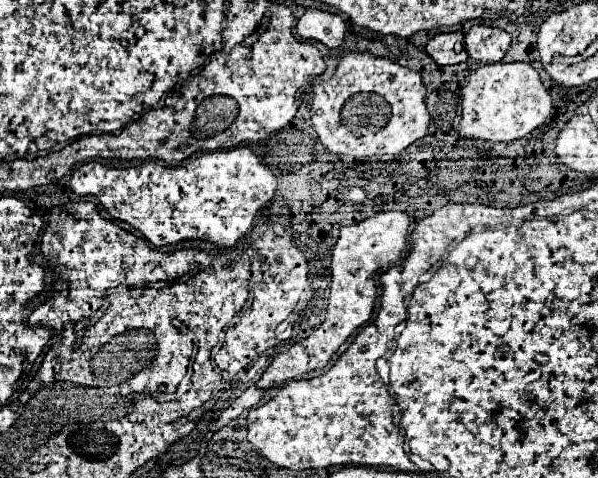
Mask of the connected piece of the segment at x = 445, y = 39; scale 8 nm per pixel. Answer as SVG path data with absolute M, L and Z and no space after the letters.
M451 31L451 33L439 33L427 43L427 53L439 63L439 65L455 65L461 61L467 61L469 55L465 51L455 53L455 43L463 43L465 35L463 31Z

